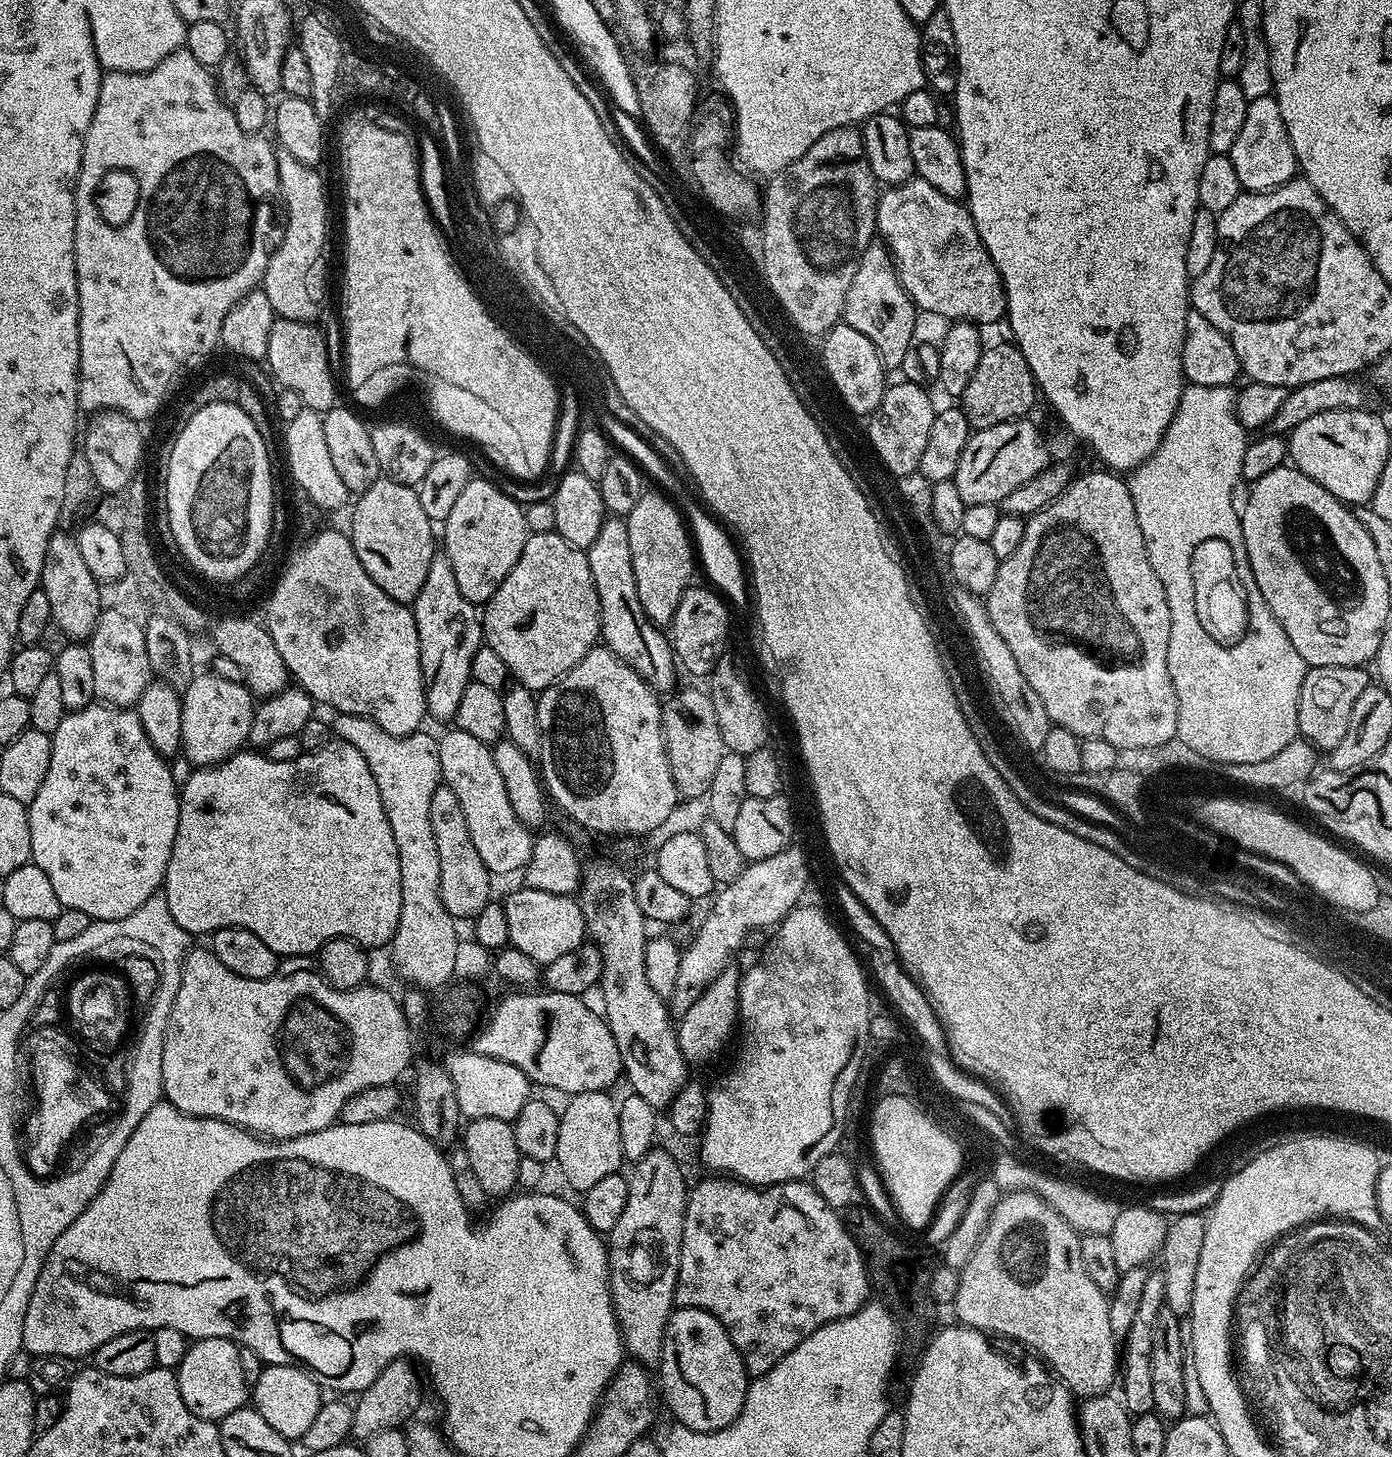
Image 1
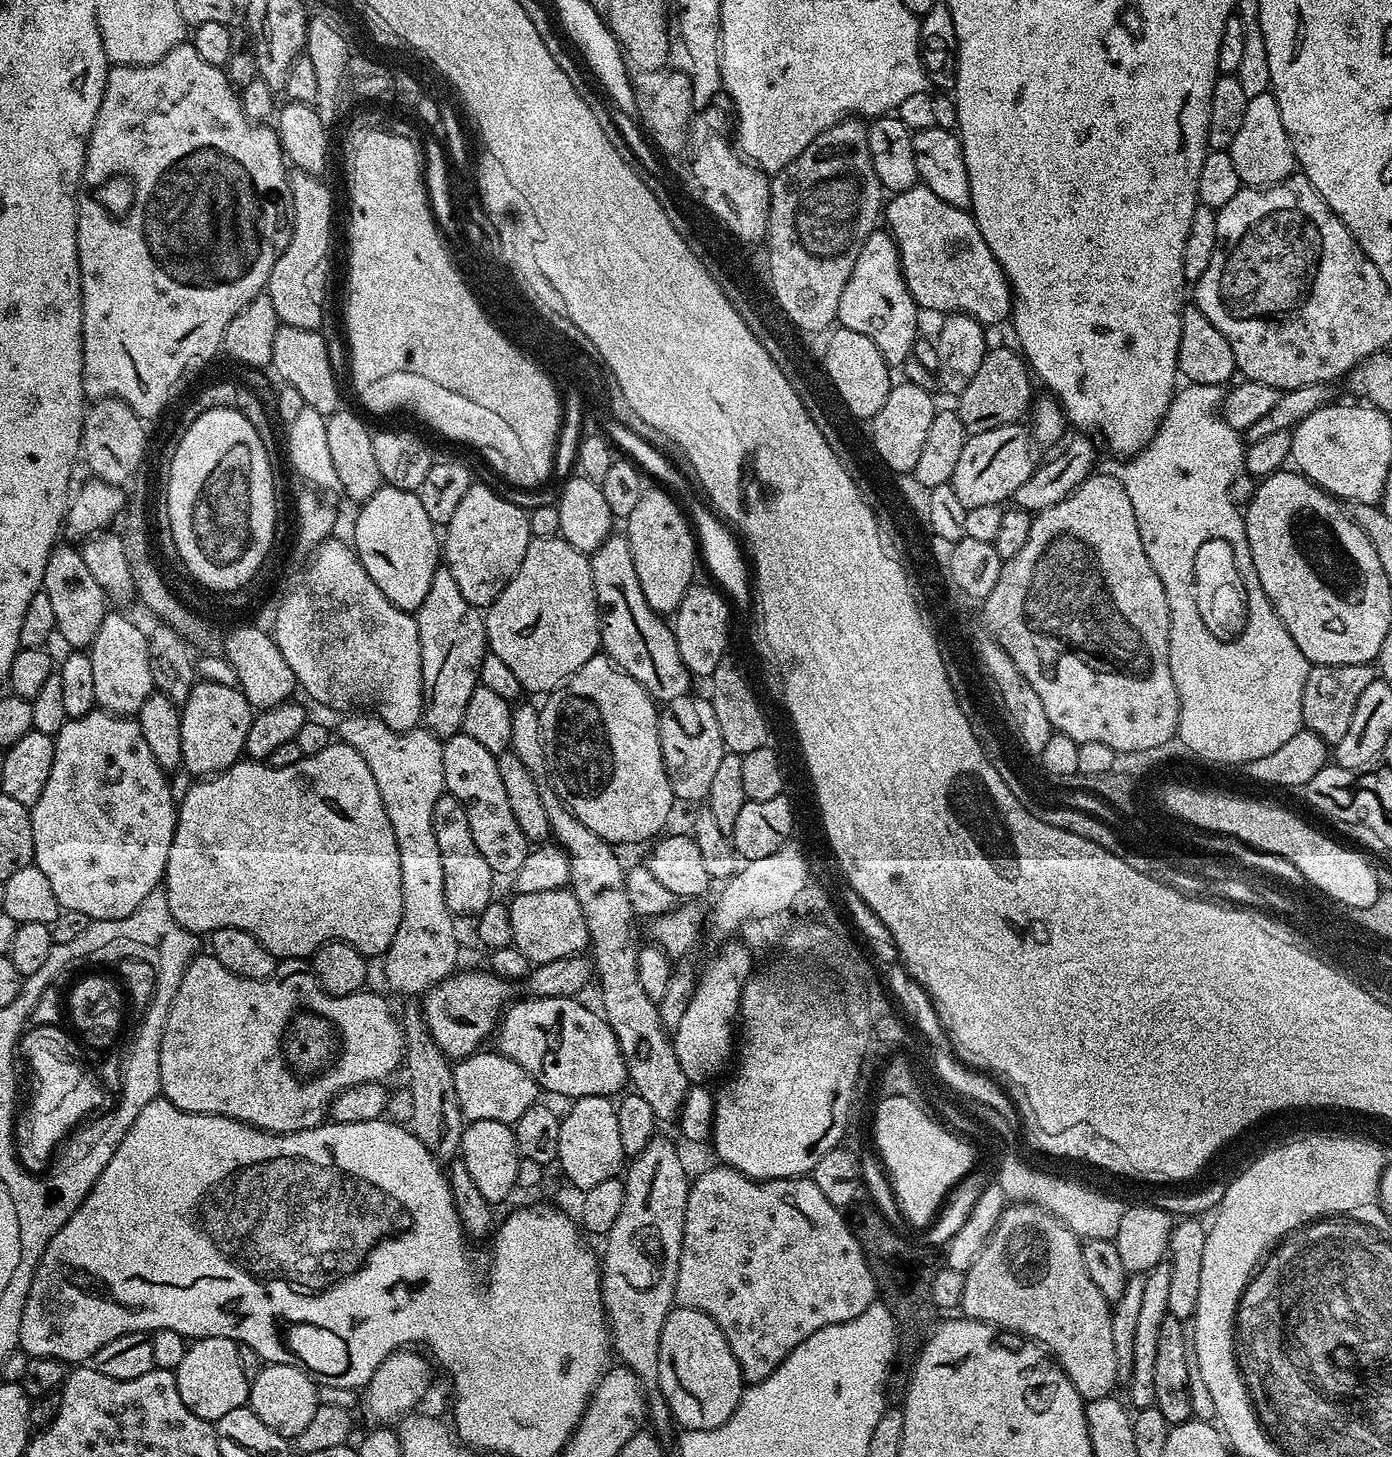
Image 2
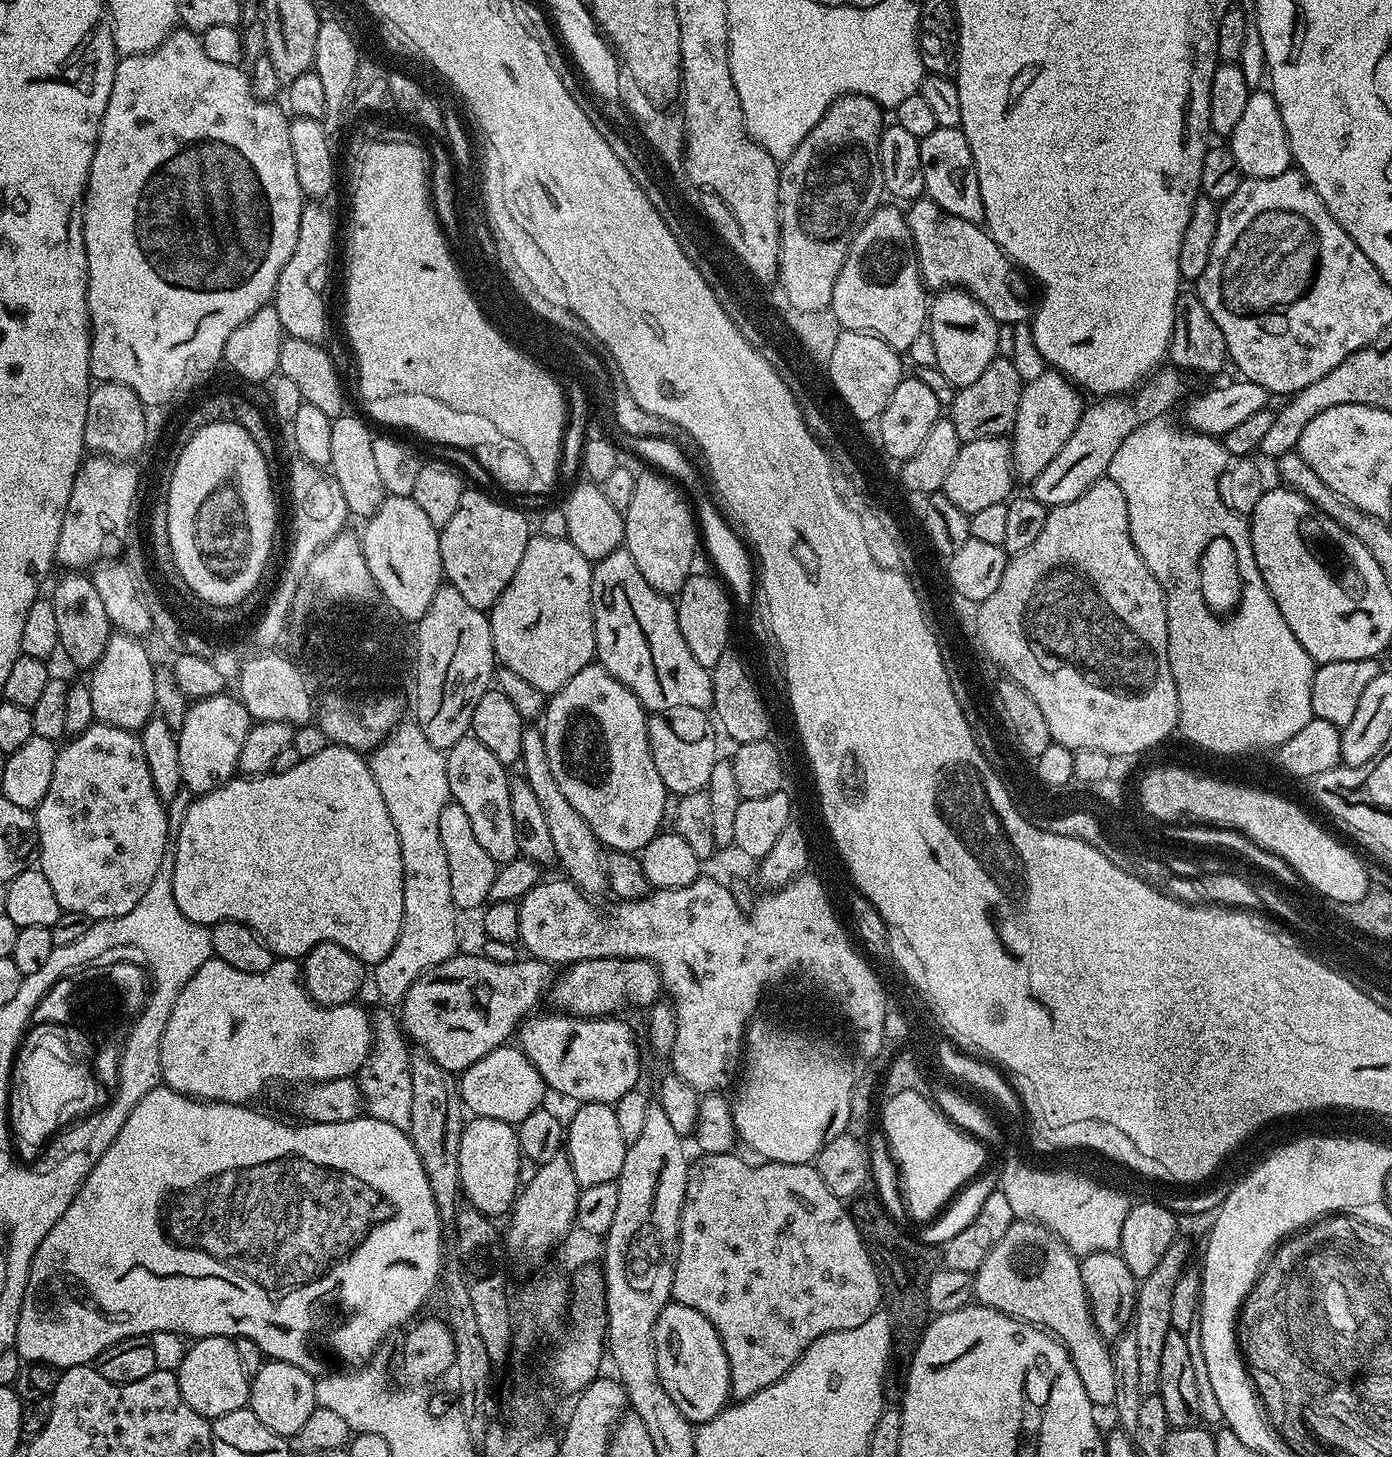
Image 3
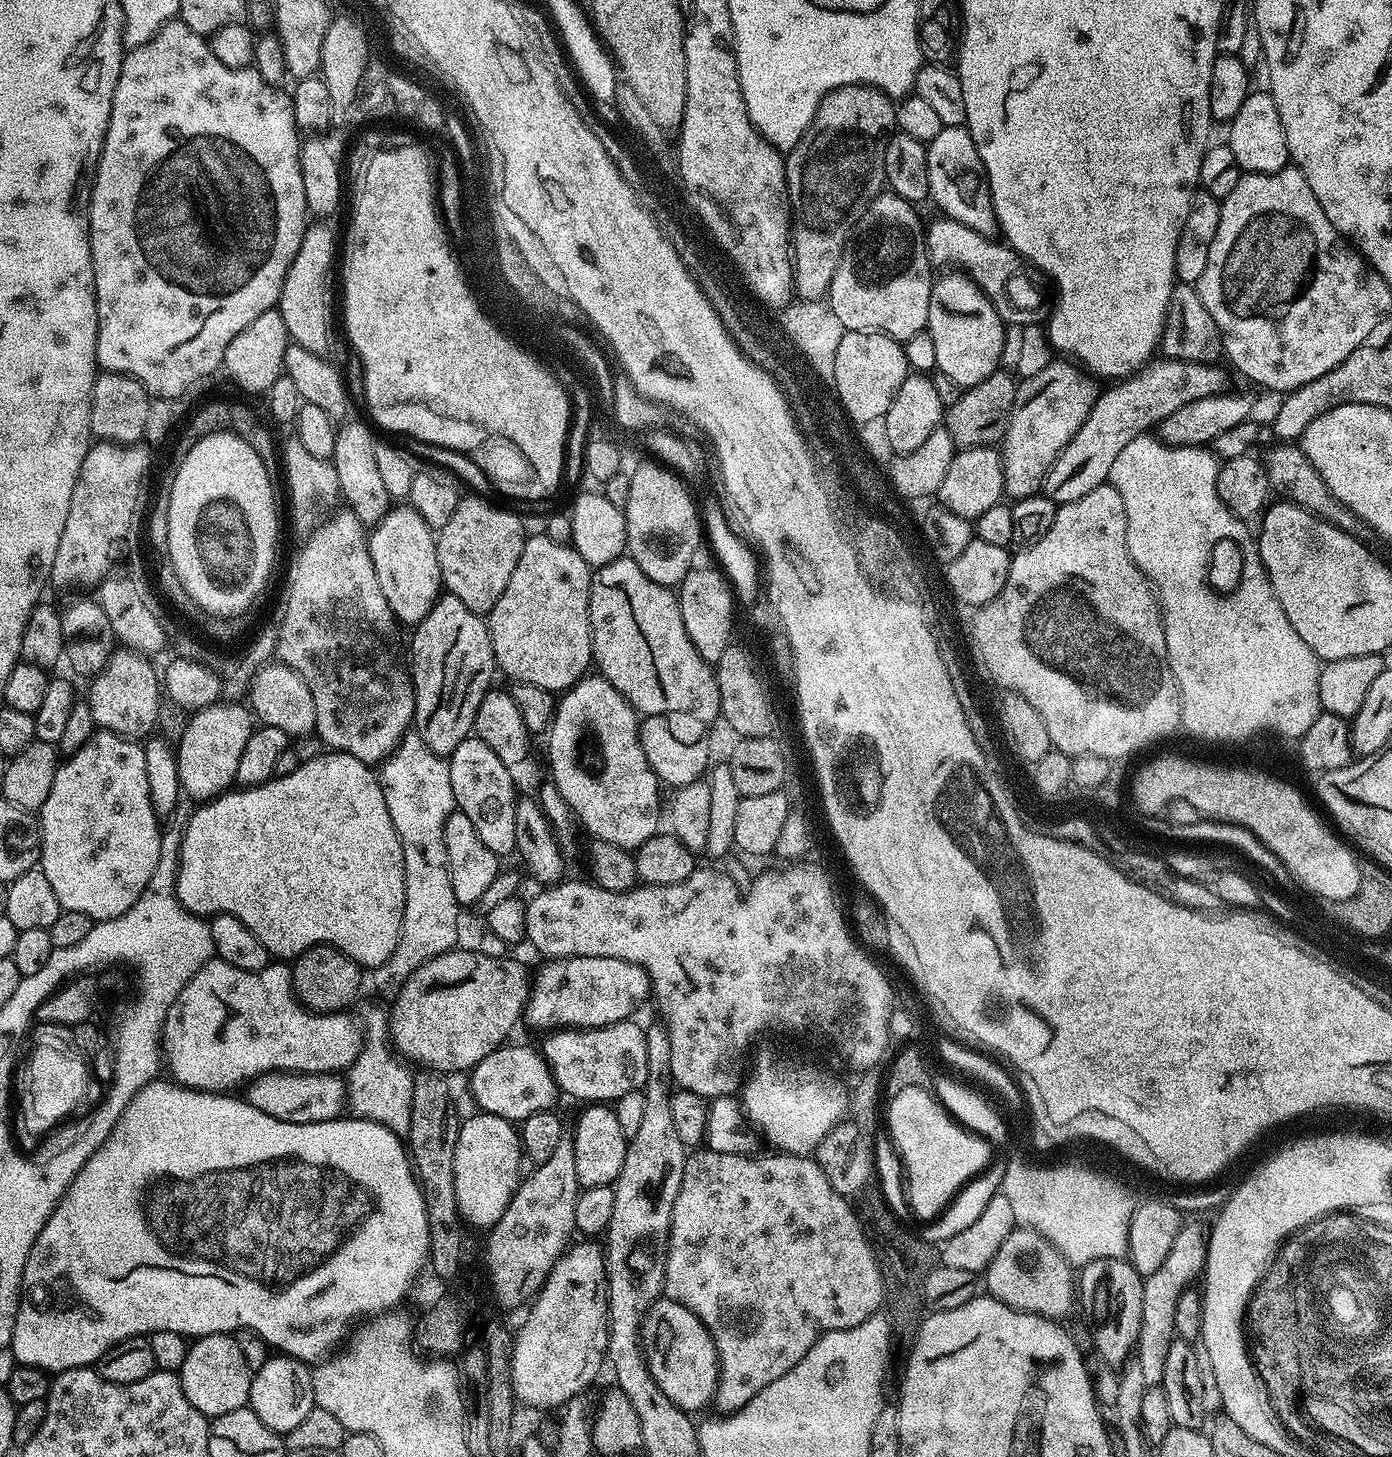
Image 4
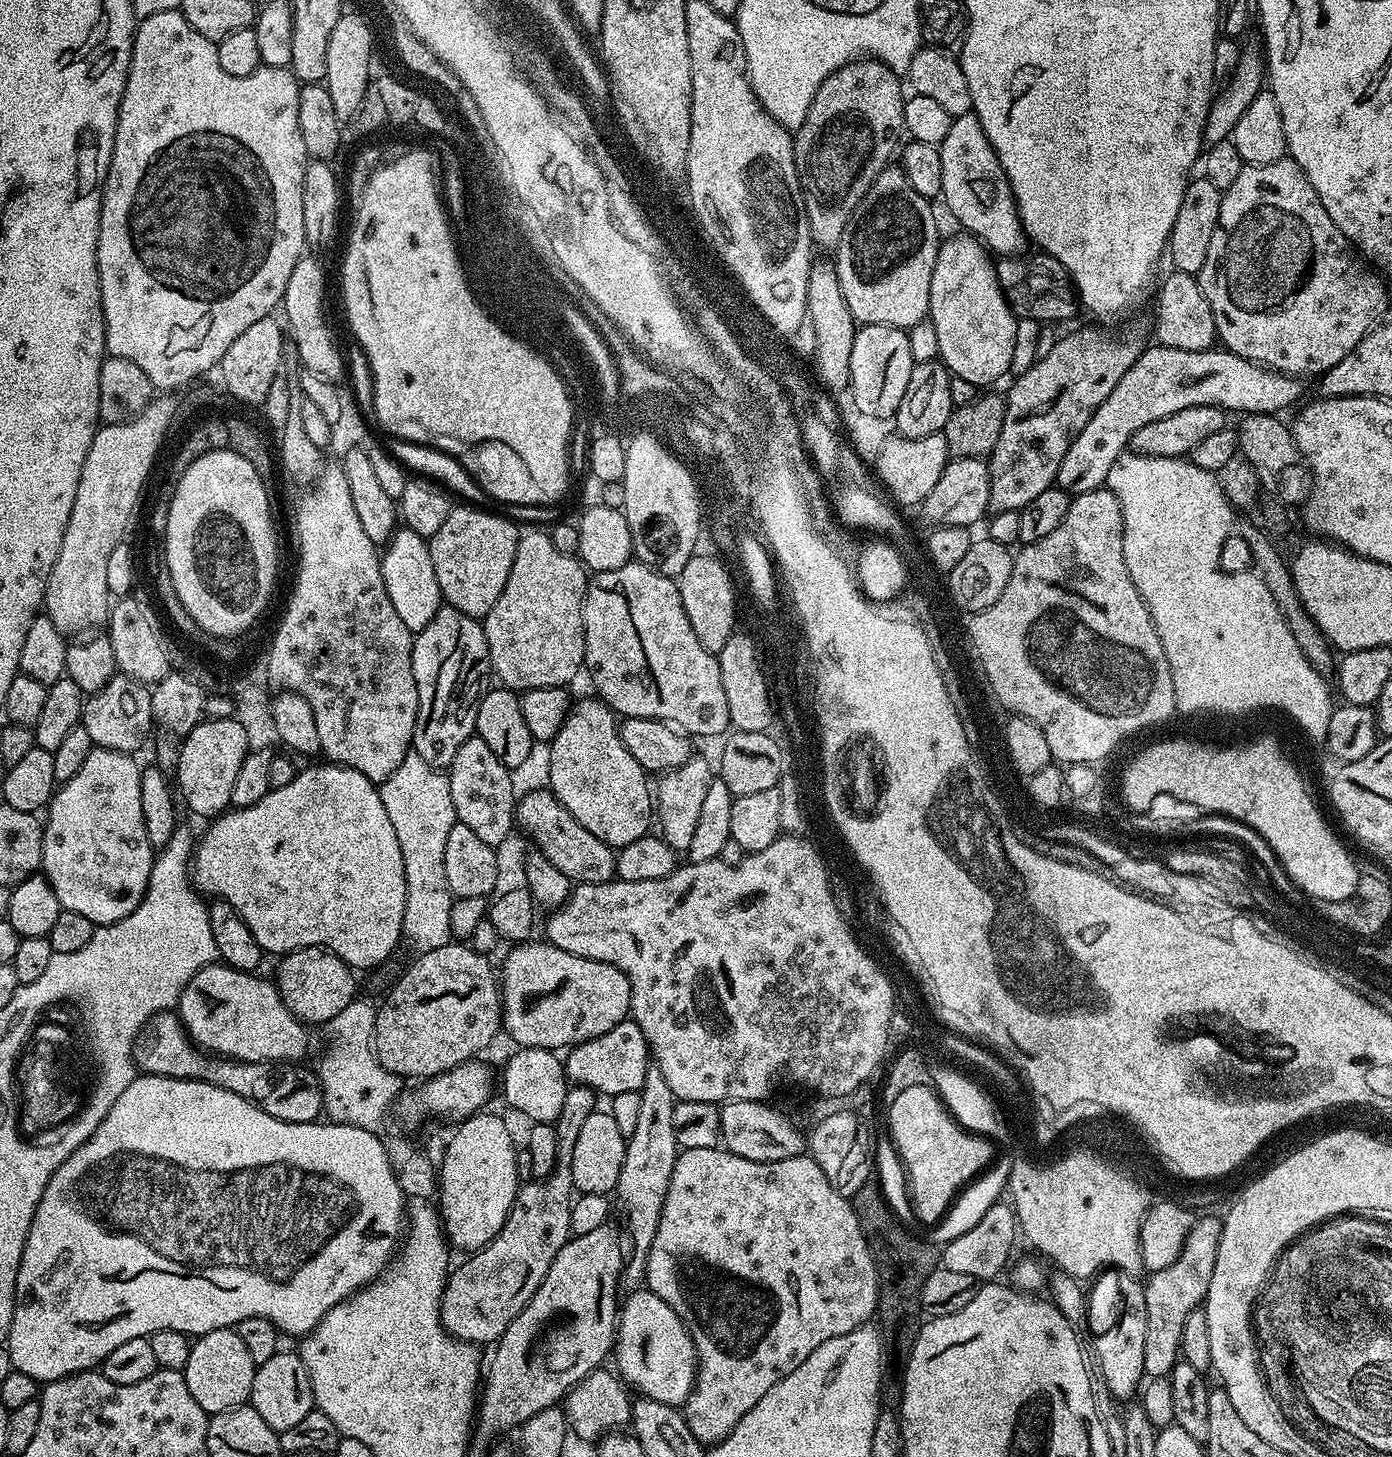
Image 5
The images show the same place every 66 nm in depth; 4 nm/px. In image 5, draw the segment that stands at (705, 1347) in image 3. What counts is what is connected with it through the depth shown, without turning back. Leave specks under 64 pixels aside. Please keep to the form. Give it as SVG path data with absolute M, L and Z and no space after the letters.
M641 1290L641 1292L632 1292L628 1296L628 1301L623 1301L622 1307L618 1312L618 1323L616 1325L616 1343L614 1345L614 1360L616 1356L615 1371L618 1373L625 1385L637 1388L641 1397L663 1404L673 1406L684 1406L688 1403L688 1395L692 1392L692 1387L696 1385L696 1347L692 1337L688 1334L688 1329L670 1310L658 1294Z

